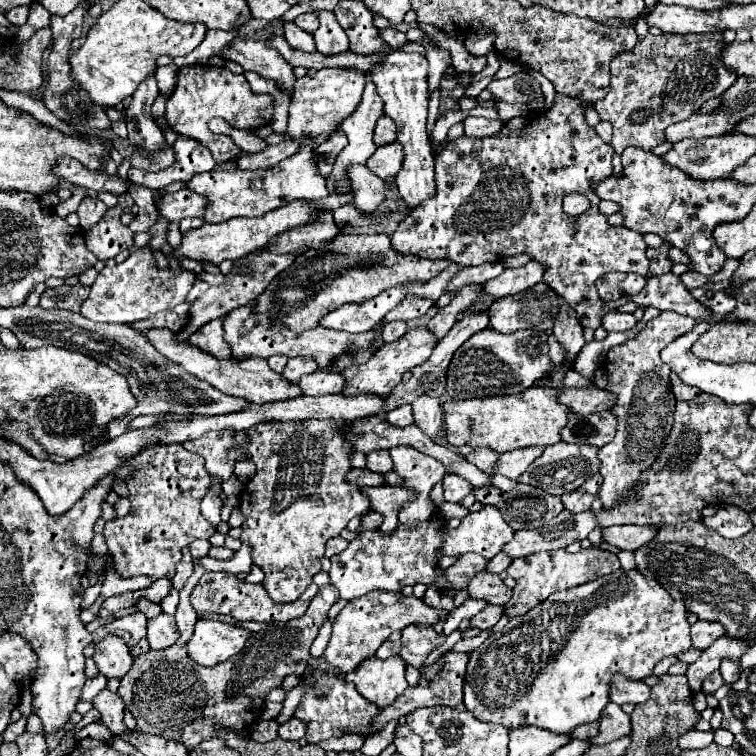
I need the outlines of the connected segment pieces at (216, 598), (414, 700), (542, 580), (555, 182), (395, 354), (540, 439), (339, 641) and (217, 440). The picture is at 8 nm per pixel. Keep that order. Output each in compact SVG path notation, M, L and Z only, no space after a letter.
M207 571L199 583L195 585L193 593L191 593L191 605L195 611L199 613L219 613L219 615L227 615L227 617L233 617L237 621L259 621L259 623L279 623L279 621L291 621L295 617L301 617L311 599L317 595L319 587L313 583L295 603L287 603L287 605L279 605L275 601L271 601L271 597L267 595L267 591L259 585L253 585L253 583L247 583L247 581L241 581L237 579L233 573L225 573L225 571L219 571L219 573L213 573L213 571Z
M451 649L441 653L439 659L433 665L423 665L421 671L421 679L415 687L407 687L403 691L403 695L385 711L381 711L375 717L375 723L371 723L371 733L381 733L389 721L397 721L403 715L409 715L411 711L419 709L419 707L433 707L433 705L447 705L447 707L455 707L455 709L465 709L463 705L463 675L465 675L465 667L467 667L467 653L453 653Z
M599 547L581 549L577 553L567 553L565 549L559 549L559 551L535 553L535 555L529 555L529 557L513 559L513 563L507 569L507 575L515 577L517 585L513 587L513 597L503 605L505 613L509 617L523 615L529 609L533 609L537 603L545 601L555 591L563 591L563 589L571 589L575 585L583 585L587 581L593 581L593 579L599 579L603 575L615 573L617 569L619 569L617 555L609 553L605 549L599 549Z
M555 95L555 101L549 109L545 109L543 113L537 113L537 115L527 115L527 117L517 117L517 119L511 119L503 125L503 131L499 131L497 135L491 135L491 137L467 137L467 135L461 135L453 141L447 143L447 147L439 153L439 157L435 159L435 183L437 183L437 197L435 199L429 199L427 203L419 205L415 211L411 211L397 227L397 231L391 235L391 245L401 251L401 253L411 253L411 255L417 255L417 257L425 257L425 259L451 259L455 263L463 263L463 265L481 265L485 261L501 261L503 257L507 255L513 255L513 253L527 253L531 257L531 261L539 261L545 265L545 273L543 273L543 283L547 283L553 291L557 291L559 297L563 297L567 303L571 303L571 307L575 309L575 313L579 315L579 323L583 323L583 327L591 327L591 329L597 329L601 325L601 319L607 311L615 309L617 303L607 303L603 301L599 295L597 295L597 289L595 289L595 281L603 275L603 273L609 273L609 271L633 271L637 275L643 275L647 277L649 275L649 261L645 257L645 241L643 241L643 235L637 233L637 231L631 231L627 227L611 227L607 223L607 217L601 215L595 207L591 207L589 211L585 211L583 215L577 215L577 217L571 217L567 213L563 213L561 209L561 201L565 195L569 193L583 193L591 205L599 205L599 197L595 195L595 185L605 181L607 177L611 177L613 173L613 167L611 167L611 157L613 157L613 147L609 143L603 143L601 137L595 133L593 127L587 125L585 121L585 111L583 111L583 101L581 99L569 99L567 95Z
M425 325L409 329L401 339L397 339L393 343L385 343L383 347L379 347L367 363L355 363L355 367L347 367L341 373L345 377L345 387L343 387L341 395L371 393L371 395L379 395L381 399L387 399L387 395L391 395L391 391L401 383L401 375L407 369L413 369L413 367L425 363L435 345L437 345L437 339Z
M529 387L519 395L447 401L443 403L445 441L449 445L491 447L497 453L531 445L553 445L561 441L561 429L567 425L569 415L569 407L557 401L557 393L559 389L553 387Z
M371 591L365 597L351 599L347 607L337 615L333 623L333 633L331 641L323 653L325 661L333 667L339 669L341 675L347 675L349 671L357 669L359 663L363 663L367 657L373 657L379 645L395 631L401 631L403 627L411 623L421 623L421 625L435 625L437 619L447 617L447 611L435 609L425 605L421 599L415 595L405 597L401 591Z
M211 431L199 439L187 441L185 449L203 455L211 477L215 475L227 481L233 475L233 463L237 459L249 459L239 449L235 449L235 445L241 445L237 441L237 431Z

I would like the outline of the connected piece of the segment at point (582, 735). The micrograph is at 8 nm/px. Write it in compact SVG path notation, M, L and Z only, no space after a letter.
M589 723L589 725L581 725L577 727L571 737L573 739L581 739L581 741L589 741L591 737L595 737L599 733L599 723Z

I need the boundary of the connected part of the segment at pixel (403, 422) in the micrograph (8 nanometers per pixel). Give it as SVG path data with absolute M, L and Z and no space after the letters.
M403 405L403 407L397 407L395 411L389 411L387 413L387 419L391 425L395 427L407 427L413 423L413 411L411 411L411 405Z

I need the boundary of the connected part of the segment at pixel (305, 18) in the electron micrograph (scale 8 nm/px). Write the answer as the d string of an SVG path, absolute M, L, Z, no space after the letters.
M303 13L299 15L295 21L293 21L297 27L301 27L303 31L309 31L309 33L315 33L315 29L319 27L319 19L315 13Z

